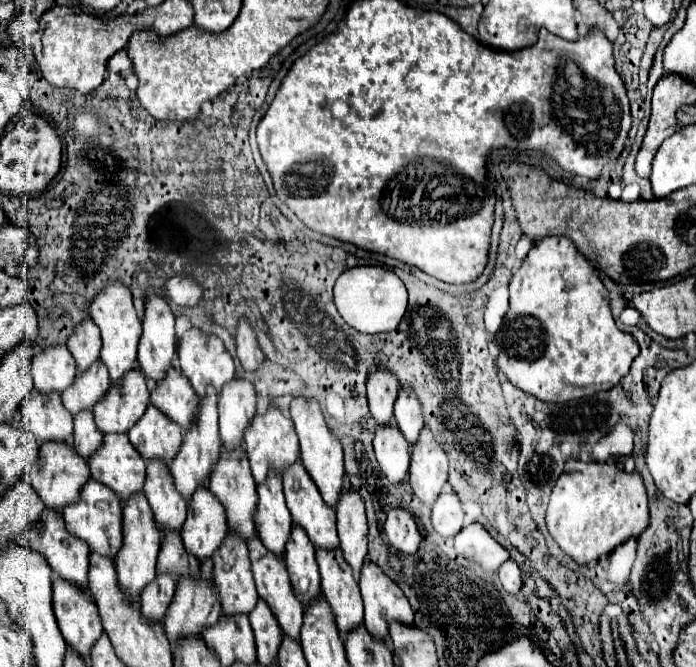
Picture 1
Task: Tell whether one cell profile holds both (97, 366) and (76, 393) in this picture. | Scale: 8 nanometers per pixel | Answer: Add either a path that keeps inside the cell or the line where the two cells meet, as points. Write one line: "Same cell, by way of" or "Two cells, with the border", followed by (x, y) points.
Same cell, by way of (94, 368)

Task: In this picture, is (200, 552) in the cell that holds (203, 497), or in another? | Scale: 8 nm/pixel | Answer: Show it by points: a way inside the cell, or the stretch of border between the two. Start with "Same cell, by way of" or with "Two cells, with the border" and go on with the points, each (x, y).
Same cell, by way of (214, 531), (202, 551)

